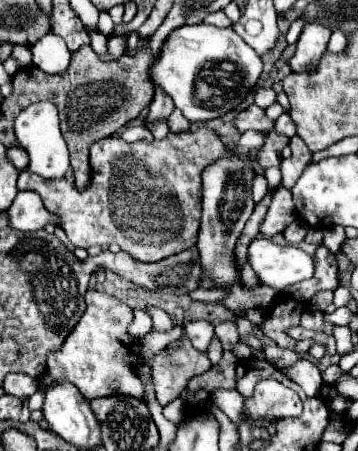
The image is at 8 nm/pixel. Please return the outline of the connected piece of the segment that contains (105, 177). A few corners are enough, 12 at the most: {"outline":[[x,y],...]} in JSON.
{"outline":[[209,129],[105,137],[93,179],[19,173],[75,247],[155,263],[197,243]]}

